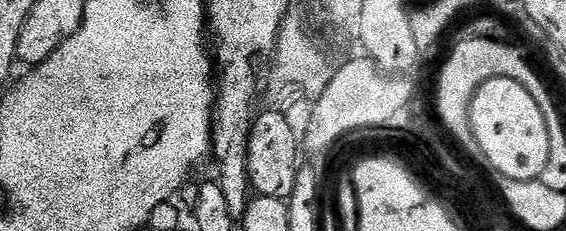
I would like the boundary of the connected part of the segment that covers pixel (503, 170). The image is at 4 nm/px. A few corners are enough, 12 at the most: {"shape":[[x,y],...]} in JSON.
{"shape":[[490,79],[470,107],[493,170],[548,173],[550,131],[530,91]]}

